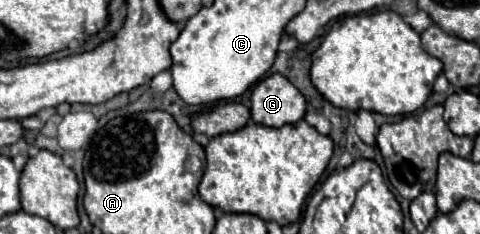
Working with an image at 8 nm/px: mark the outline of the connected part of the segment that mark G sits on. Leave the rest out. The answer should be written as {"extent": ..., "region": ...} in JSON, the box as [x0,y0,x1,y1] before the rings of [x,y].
{"extent":[251,74,307,126],"region":[[[281,74],[263,78],[251,92],[251,118],[261,126],[285,126],[303,120],[307,102]]]}

